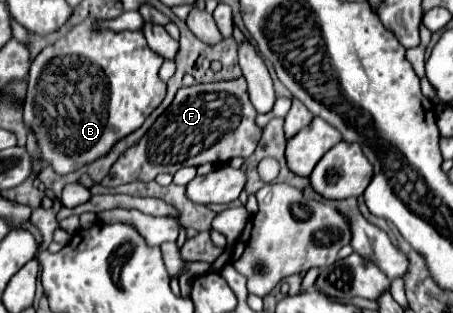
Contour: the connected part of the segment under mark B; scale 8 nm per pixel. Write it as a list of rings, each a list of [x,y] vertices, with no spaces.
[[[89,20],[75,26],[53,46],[43,48],[31,62],[27,98],[23,106],[25,124],[35,132],[43,160],[49,162],[57,174],[75,172],[83,164],[107,154],[119,138],[137,130],[165,98],[167,86],[157,76],[161,64],[163,58],[147,46],[143,32],[91,32]]]

